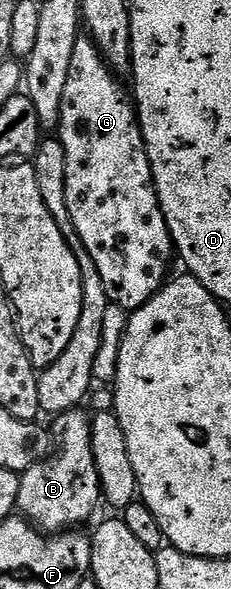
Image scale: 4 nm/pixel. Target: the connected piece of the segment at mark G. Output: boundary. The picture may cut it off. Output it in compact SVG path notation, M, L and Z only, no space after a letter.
M80 38L76 42L76 50L72 50L72 66L68 66L68 82L64 86L64 98L60 106L60 118L56 129L57 139L62 141L64 154L66 155L66 201L68 202L68 214L72 214L72 226L76 226L76 234L80 234L80 242L84 242L84 250L96 262L96 270L100 274L100 282L104 282L106 299L111 304L119 304L121 308L133 310L139 308L144 302L148 302L158 293L159 288L167 283L166 263L170 256L175 255L174 242L170 239L170 231L166 225L166 219L162 213L162 207L158 201L158 195L154 189L154 175L150 169L150 159L146 153L146 144L142 140L142 129L138 127L138 117L135 105L131 97L122 89L122 84L118 80L106 60L98 53L97 46L89 38Z

